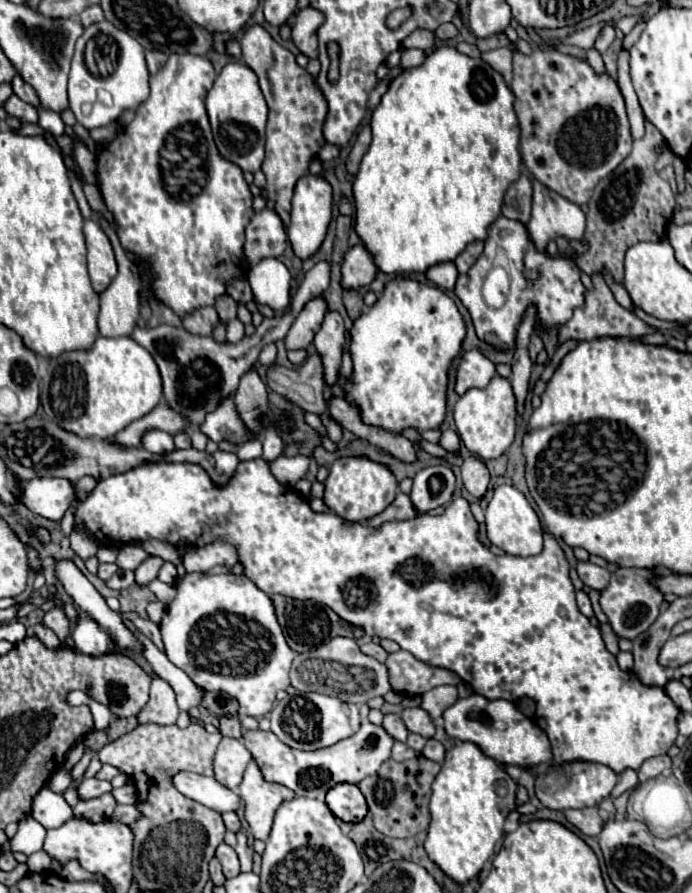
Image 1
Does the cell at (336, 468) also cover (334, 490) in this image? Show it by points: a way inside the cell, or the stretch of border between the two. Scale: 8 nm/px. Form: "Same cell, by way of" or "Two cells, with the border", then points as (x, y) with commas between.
Same cell, by way of (332, 479)

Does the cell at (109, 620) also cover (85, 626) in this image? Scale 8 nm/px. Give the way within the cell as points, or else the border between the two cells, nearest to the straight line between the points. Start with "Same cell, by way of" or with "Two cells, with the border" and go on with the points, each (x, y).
Two cells, with the border (76, 608), (86, 613), (91, 619), (94, 619), (101, 626), (101, 629), (108, 633), (114, 645)

